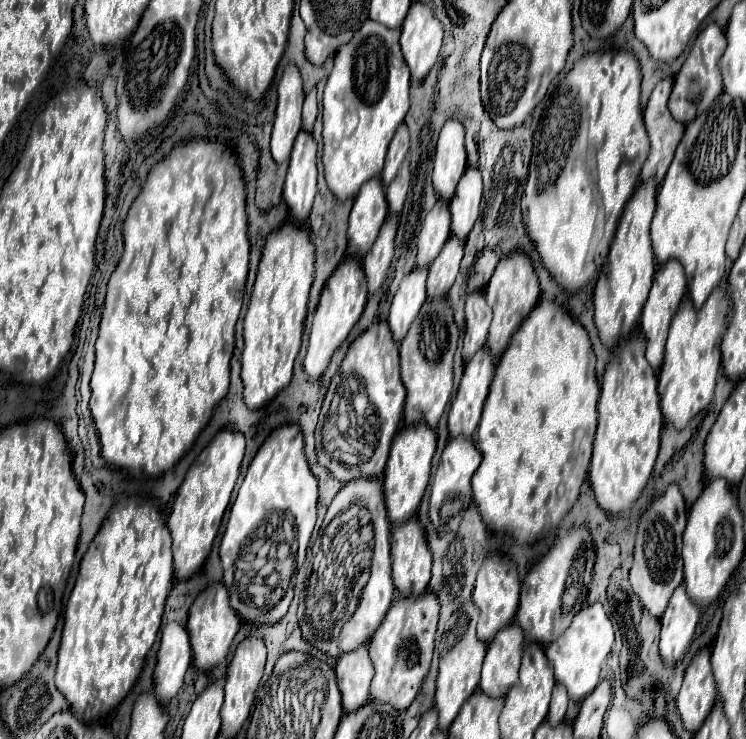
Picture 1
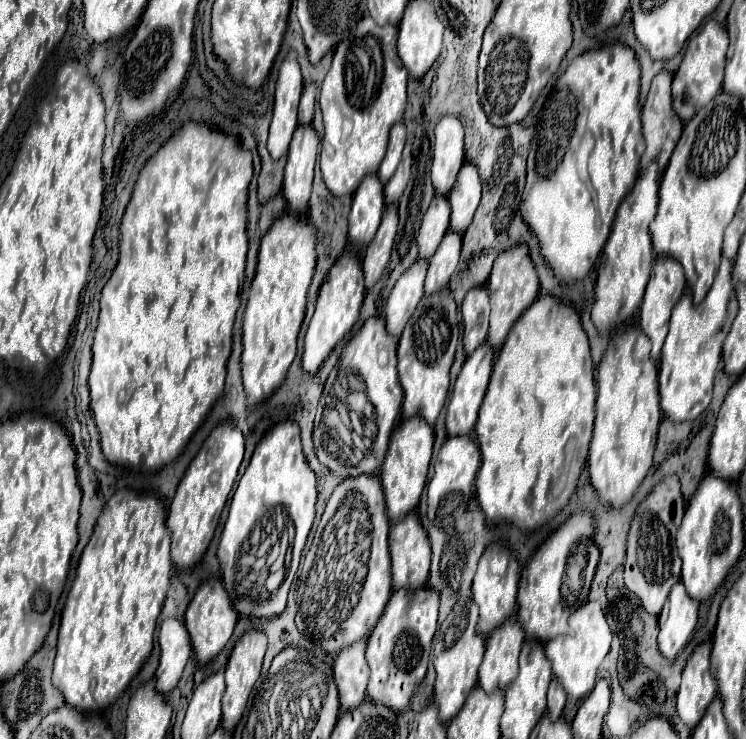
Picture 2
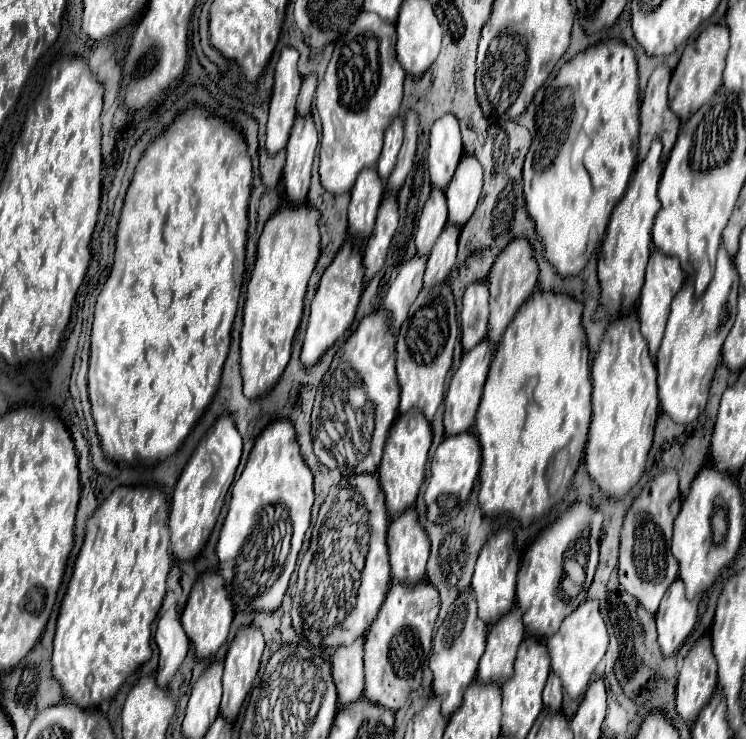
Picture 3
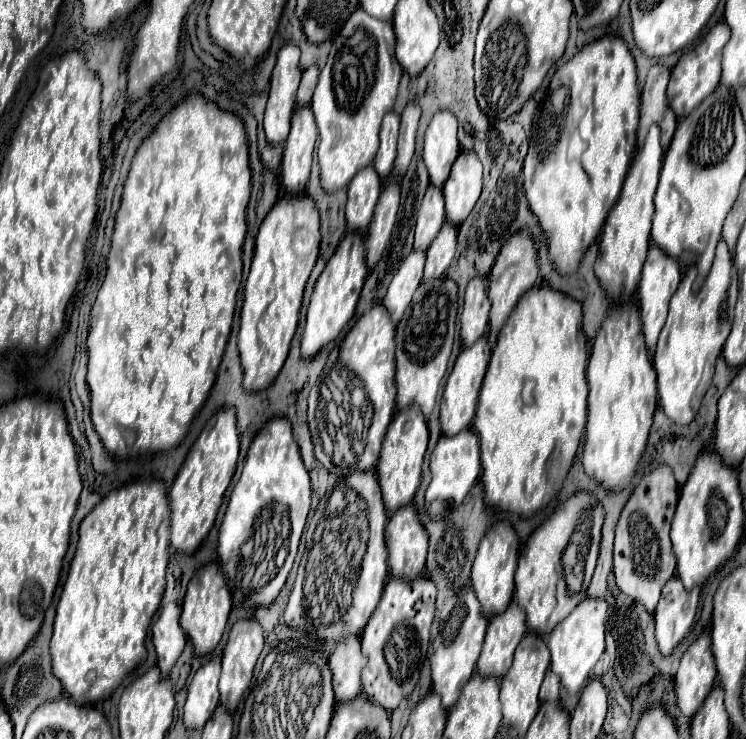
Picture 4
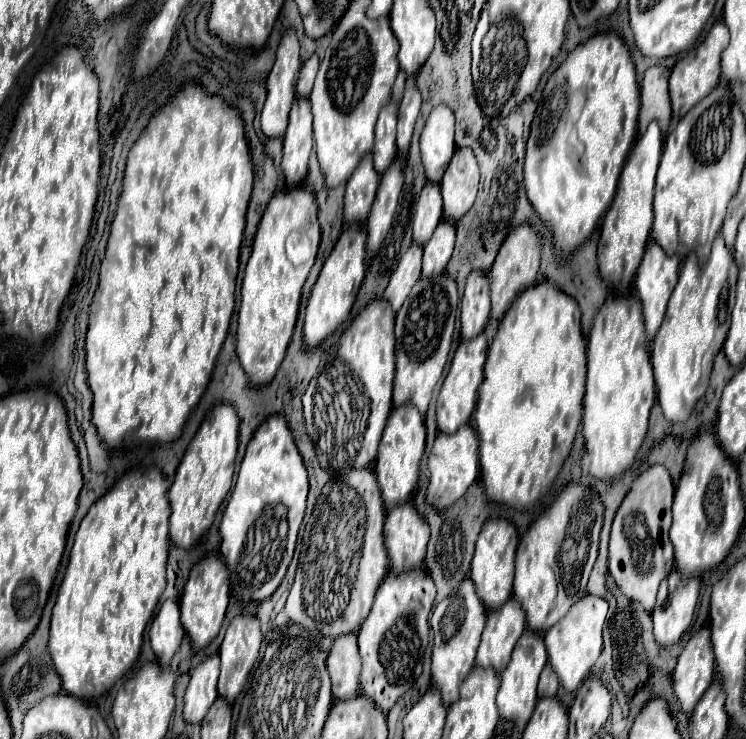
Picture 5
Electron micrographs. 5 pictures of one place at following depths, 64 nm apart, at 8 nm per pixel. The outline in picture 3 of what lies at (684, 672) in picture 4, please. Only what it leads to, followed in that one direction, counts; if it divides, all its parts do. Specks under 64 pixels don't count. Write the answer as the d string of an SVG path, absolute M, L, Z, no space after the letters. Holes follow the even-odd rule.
M702 636L690 648L684 658L684 666L680 668L678 684L676 684L676 710L678 714L694 722L704 704L708 704L710 696L716 688L716 660L712 656L710 636Z

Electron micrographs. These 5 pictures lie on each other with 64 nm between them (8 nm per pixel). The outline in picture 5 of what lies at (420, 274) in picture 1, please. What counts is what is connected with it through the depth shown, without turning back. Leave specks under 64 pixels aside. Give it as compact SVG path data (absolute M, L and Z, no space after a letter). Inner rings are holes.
M412 242L406 254L400 258L396 272L390 278L388 288L384 290L384 300L392 304L392 310L398 312L402 302L406 300L408 292L420 278L420 268L422 268L422 246Z

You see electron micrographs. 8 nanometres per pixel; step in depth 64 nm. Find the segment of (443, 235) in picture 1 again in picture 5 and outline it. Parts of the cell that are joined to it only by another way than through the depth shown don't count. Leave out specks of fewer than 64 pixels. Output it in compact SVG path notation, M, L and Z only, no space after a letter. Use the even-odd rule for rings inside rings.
M426 182L426 186L420 192L420 198L416 202L416 214L414 214L414 242L426 244L438 226L442 218L442 196L440 186Z

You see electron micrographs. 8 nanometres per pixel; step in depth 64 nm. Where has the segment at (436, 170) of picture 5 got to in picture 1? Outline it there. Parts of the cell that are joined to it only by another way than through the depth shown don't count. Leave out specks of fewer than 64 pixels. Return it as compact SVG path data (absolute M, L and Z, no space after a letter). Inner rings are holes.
M446 120L438 136L432 170L432 182L436 192L450 200L464 170L466 170L464 126L458 120Z

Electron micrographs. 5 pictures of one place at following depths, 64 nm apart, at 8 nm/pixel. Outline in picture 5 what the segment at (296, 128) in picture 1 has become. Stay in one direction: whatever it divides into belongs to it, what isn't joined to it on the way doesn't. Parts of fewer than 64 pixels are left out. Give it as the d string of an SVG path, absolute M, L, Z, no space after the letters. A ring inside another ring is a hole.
M290 28L282 40L280 40L280 46L276 50L276 62L268 74L268 80L266 80L266 88L268 88L268 98L266 98L266 104L262 108L262 132L266 136L284 136L286 132L286 126L288 126L288 112L290 112L290 106L292 106L292 100L294 100L294 94L296 94L296 80L298 80L298 72L300 72L300 44L298 44L298 38L296 38L296 30Z

